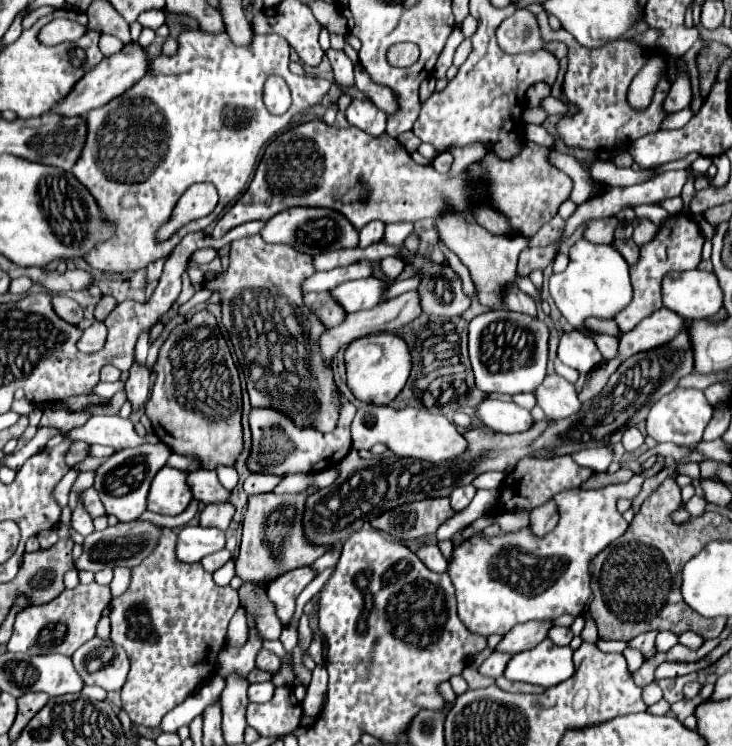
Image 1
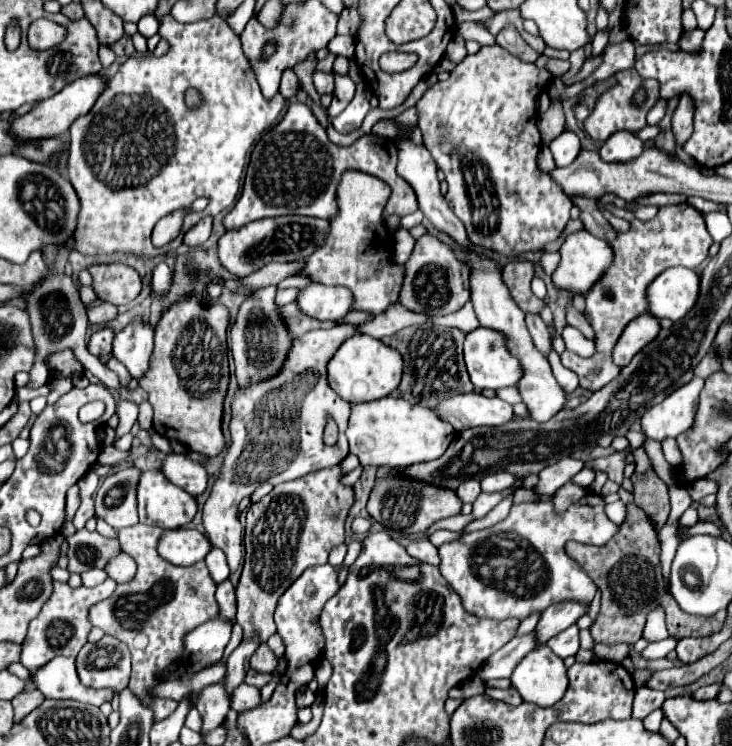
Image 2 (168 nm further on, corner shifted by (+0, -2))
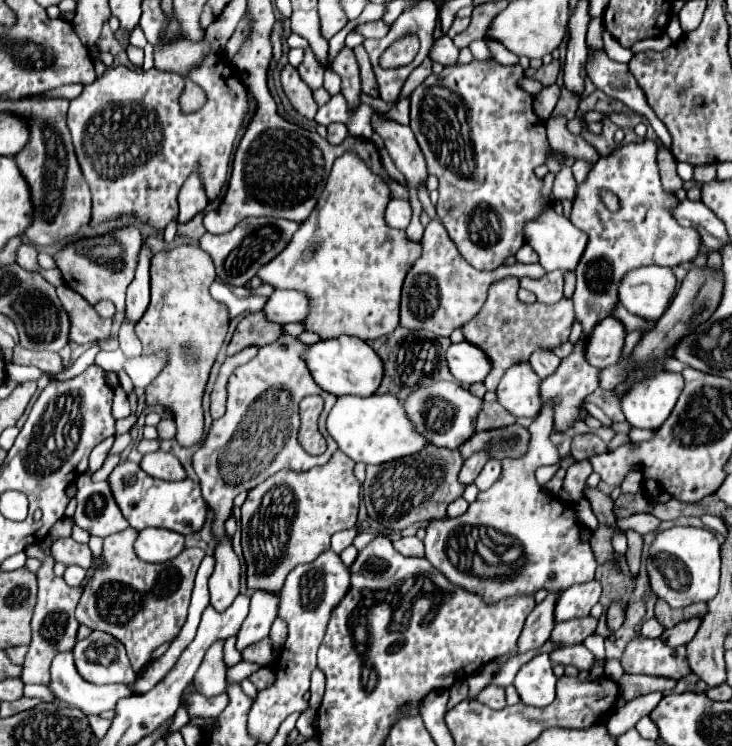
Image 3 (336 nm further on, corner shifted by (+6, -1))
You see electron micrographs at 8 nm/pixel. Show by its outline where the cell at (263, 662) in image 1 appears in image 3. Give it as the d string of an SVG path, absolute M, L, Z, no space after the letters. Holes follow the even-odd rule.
M265 638L265 640L261 640L261 642L255 642L255 644L247 646L247 650L243 650L243 660L245 660L245 662L259 664L259 666L269 666L269 662L273 660L271 640Z

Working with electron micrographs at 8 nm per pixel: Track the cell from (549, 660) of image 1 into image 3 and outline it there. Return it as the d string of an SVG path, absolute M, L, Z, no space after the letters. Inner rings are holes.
M537 654L521 666L513 684L523 704L543 708L555 700L555 682L557 676L553 674L549 654Z

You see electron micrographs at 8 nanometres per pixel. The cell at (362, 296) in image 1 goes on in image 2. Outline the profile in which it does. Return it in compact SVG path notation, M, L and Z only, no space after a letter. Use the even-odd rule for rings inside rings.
M317 283L303 287L295 301L305 315L317 321L337 321L349 313L349 303L353 303L343 287L321 287Z

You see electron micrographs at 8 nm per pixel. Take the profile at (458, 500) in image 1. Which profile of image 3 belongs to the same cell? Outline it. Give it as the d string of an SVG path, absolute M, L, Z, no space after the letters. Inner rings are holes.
M477 452L477 454L473 454L473 456L463 464L463 468L461 468L461 472L459 472L459 482L461 482L463 486L473 484L473 480L477 478L477 474L481 472L481 468L485 466L487 460L489 460L489 454L487 454L487 452Z

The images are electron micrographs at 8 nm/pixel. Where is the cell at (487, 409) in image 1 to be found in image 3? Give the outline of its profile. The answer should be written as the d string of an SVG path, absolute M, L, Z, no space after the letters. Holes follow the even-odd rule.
M431 382L429 386L421 386L419 390L411 392L409 398L403 402L407 416L417 426L417 430L435 446L457 448L475 432L475 418L483 408L483 400L473 396L465 386L459 382Z

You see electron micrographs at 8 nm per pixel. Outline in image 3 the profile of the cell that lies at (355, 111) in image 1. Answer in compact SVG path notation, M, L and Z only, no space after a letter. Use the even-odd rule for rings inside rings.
M335 122L335 124L327 126L327 130L329 130L327 140L329 140L331 144L341 144L343 138L349 134L349 132L347 132L347 126L345 126L343 122Z

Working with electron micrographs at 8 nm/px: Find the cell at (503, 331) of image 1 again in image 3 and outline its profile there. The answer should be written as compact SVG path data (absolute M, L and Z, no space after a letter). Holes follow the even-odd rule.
M461 340L457 344L451 344L447 350L447 364L451 374L465 386L471 386L475 382L483 382L487 374L491 372L491 360L479 346Z

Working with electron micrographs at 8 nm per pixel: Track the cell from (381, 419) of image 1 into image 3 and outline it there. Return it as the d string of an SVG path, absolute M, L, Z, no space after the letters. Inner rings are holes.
M373 394L367 398L339 396L327 416L327 430L351 460L363 464L391 462L395 458L417 454L427 446L427 440L411 426L401 400L391 394Z

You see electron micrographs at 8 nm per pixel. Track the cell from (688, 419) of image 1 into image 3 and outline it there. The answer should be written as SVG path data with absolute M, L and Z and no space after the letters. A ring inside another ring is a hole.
M661 372L635 384L631 392L621 398L627 422L635 428L657 430L671 416L683 386L683 376L673 372Z

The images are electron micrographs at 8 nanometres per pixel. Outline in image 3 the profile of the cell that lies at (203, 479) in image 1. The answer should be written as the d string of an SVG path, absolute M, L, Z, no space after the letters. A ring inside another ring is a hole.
M153 452L143 456L141 464L139 464L147 474L151 474L153 478L161 478L161 480L171 480L171 482L179 482L183 478L187 478L185 468L181 466L181 462L177 460L177 456L173 456L171 452Z

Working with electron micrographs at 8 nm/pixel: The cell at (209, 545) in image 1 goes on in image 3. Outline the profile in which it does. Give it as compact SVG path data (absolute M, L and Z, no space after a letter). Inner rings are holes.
M145 528L139 532L135 552L145 562L167 562L185 548L185 536L165 528Z

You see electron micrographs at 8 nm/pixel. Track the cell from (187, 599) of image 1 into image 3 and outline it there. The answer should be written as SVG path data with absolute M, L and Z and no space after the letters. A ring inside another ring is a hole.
M131 526L119 534L111 534L103 544L107 566L97 570L85 584L83 598L77 604L75 618L91 630L113 634L125 648L135 672L151 662L153 652L173 640L187 620L195 572L205 556L201 548L185 548L177 558L163 564L143 562L135 554L135 532Z

